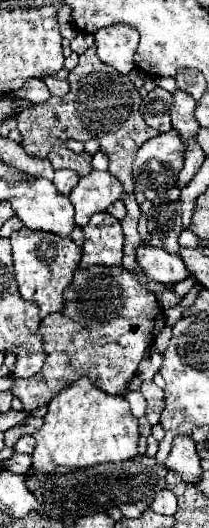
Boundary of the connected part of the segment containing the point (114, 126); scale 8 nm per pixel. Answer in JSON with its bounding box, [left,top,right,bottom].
[16,46,180,310]

